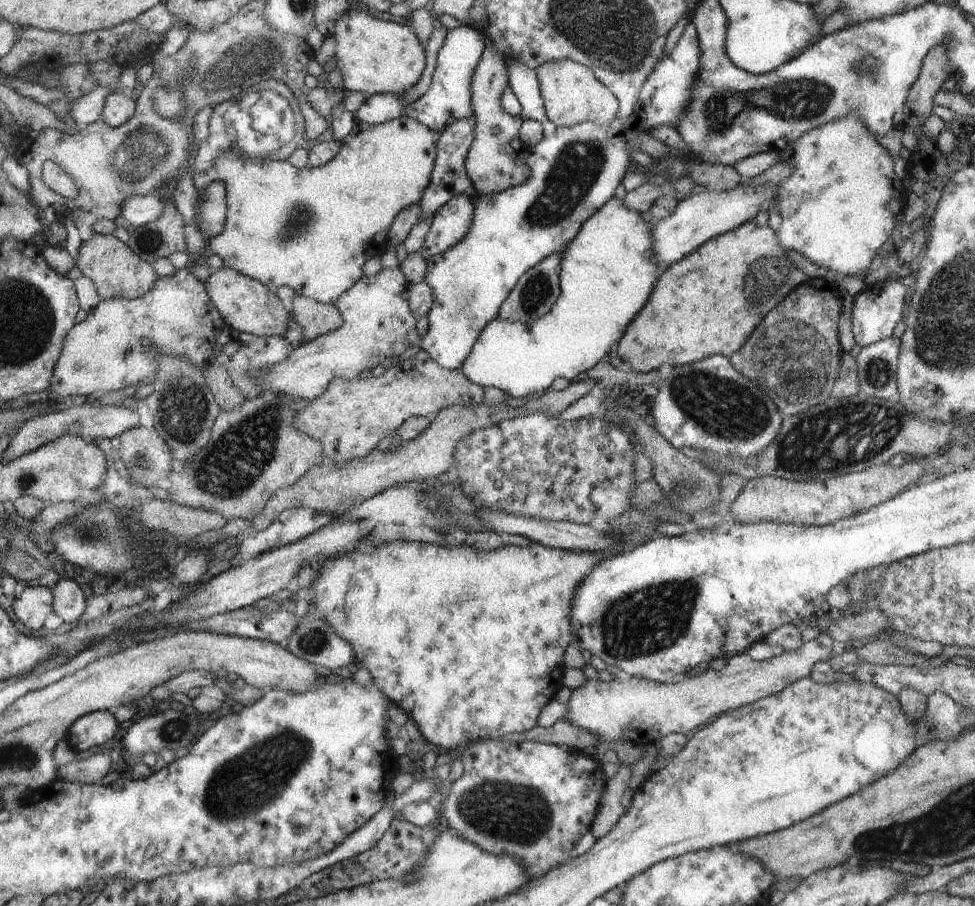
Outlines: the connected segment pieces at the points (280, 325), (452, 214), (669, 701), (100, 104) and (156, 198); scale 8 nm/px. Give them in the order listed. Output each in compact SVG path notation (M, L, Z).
M222 267L213 269L210 278L203 284L213 306L228 327L257 337L286 336L292 314L286 310L280 298L258 280L232 268Z
M466 194L452 196L438 212L436 212L424 242L418 253L425 261L436 254L444 254L448 248L458 244L472 226L474 206Z
M822 632L816 639L809 642L804 641L804 646L800 646L798 650L784 651L767 661L756 661L750 657L748 652L735 654L733 657L729 657L723 669L714 671L705 667L698 675L682 677L681 681L677 683L658 684L658 682L646 680L642 676L619 676L610 681L603 681L600 678L588 680L580 688L571 692L571 698L566 703L565 719L571 722L572 726L598 736L601 742L610 745L614 742L630 742L635 745L658 744L659 740L666 738L669 734L685 735L694 728L704 727L717 716L778 694L790 684L810 677L814 664L829 662L828 658L830 658L832 646L834 646L833 641L828 634Z
M96 85L93 88L89 88L89 91L80 98L76 98L70 106L70 116L74 118L74 122L77 125L85 125L100 121L100 114L102 108L104 108L105 98L108 98L110 94L108 88Z
M159 193L134 195L121 204L120 215L115 221L126 222L141 227L158 220L162 216L162 201Z

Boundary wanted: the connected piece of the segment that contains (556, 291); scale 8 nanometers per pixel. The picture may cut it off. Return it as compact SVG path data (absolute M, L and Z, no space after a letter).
M556 252L556 254L541 260L534 268L529 268L528 272L518 279L508 298L504 300L499 310L499 317L502 320L512 320L512 322L528 324L534 318L540 318L540 316L548 314L550 308L560 298L559 276L562 265L562 253Z

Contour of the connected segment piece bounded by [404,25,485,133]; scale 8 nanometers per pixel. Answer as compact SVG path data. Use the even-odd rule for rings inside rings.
M458 26L452 30L448 29L446 38L438 52L437 64L432 76L432 83L425 94L416 101L409 103L404 110L404 117L408 116L414 120L420 120L430 130L441 133L449 124L458 120L475 118L470 100L470 80L472 74L482 58L485 44L483 35L472 26Z

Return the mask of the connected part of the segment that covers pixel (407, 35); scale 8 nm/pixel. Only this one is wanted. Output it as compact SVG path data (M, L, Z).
M353 8L333 22L336 40L337 83L343 89L363 92L366 96L392 92L401 94L414 88L424 72L426 54L411 27L385 21Z

